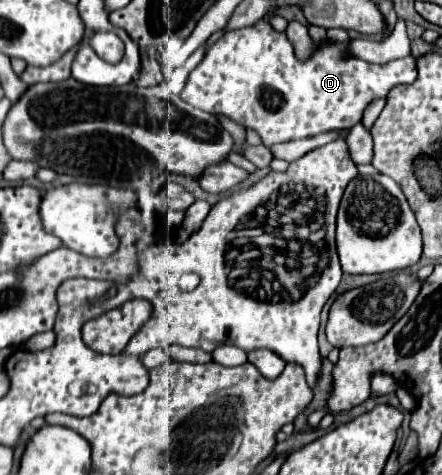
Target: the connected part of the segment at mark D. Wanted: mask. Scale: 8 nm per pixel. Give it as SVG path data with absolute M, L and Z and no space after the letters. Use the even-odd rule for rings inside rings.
M260 20L254 28L240 28L226 32L204 56L204 60L192 70L182 100L210 114L226 114L244 128L252 128L260 134L264 146L290 142L298 138L316 136L332 130L350 130L362 120L364 108L374 98L384 98L392 86L410 84L417 78L416 58L409 55L387 65L364 62L346 54L346 44L326 42L304 64L296 60L294 48L284 32L276 32L268 20Z

